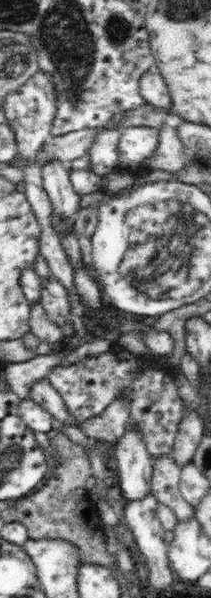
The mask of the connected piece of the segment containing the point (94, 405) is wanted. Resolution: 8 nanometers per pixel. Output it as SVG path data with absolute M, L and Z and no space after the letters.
M108 350L98 357L87 358L76 365L69 367L58 365L52 369L48 378L78 423L100 415L113 399L128 396L130 404L128 424L140 426L152 459L172 451L179 423L185 414L185 405L172 378L162 369L159 370L150 363L143 363L140 355L130 351Z

